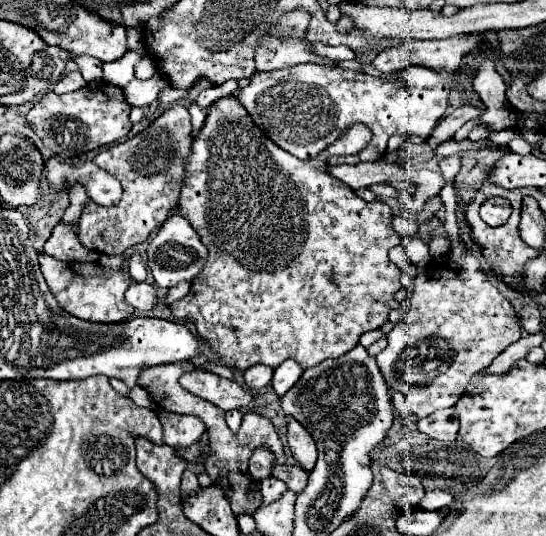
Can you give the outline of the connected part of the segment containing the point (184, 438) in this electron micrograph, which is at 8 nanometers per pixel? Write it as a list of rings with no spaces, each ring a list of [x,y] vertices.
[[[165,409],[157,411],[157,417],[163,425],[163,441],[173,449],[185,449],[199,441],[205,431],[205,425],[199,417],[193,415],[177,415]]]

